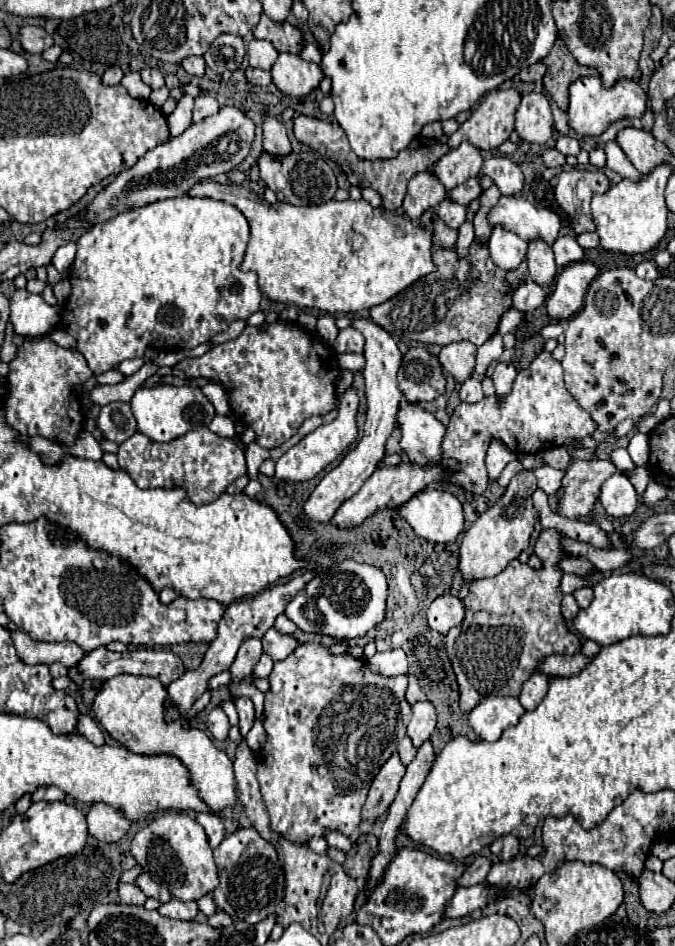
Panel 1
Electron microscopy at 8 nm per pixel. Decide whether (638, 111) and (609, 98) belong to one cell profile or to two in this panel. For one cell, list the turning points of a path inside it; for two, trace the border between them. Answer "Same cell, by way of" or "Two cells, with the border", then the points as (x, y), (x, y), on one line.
Same cell, by way of (619, 92)

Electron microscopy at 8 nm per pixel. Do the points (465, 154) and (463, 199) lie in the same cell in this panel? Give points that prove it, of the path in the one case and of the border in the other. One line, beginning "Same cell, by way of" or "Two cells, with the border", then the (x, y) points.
Two cells, with the border (447, 190), (454, 189), (454, 187), (457, 187), (458, 185), (465, 183), (468, 179), (478, 178)

